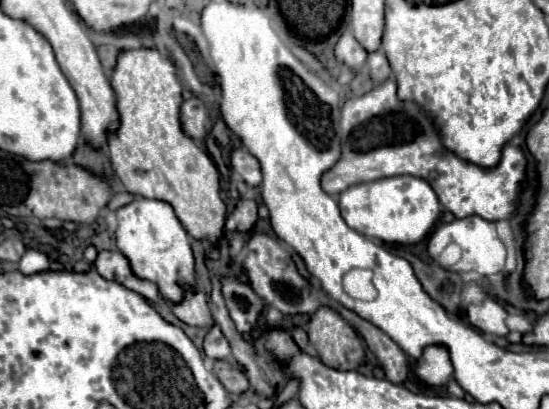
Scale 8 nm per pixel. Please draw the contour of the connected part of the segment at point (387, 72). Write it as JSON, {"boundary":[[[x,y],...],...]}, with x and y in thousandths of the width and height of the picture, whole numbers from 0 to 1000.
{"boundary":[[[692,120],[681,130],[670,130],[670,169],[674,169],[674,188],[678,188],[681,208],[703,198],[714,183],[710,154],[707,154],[699,125],[692,125]]]}

